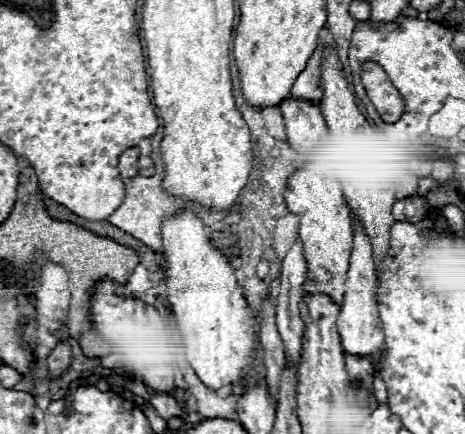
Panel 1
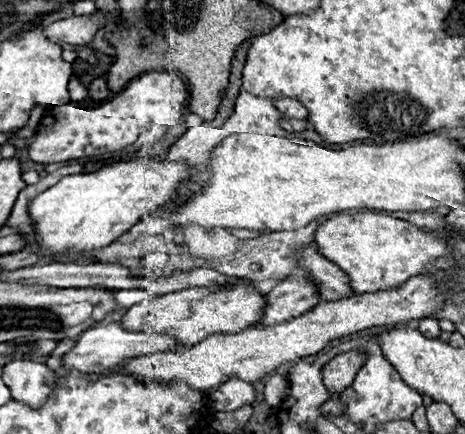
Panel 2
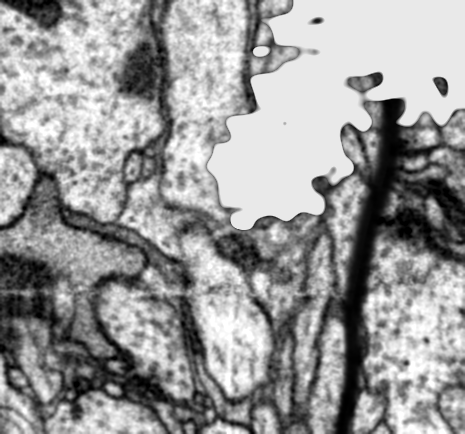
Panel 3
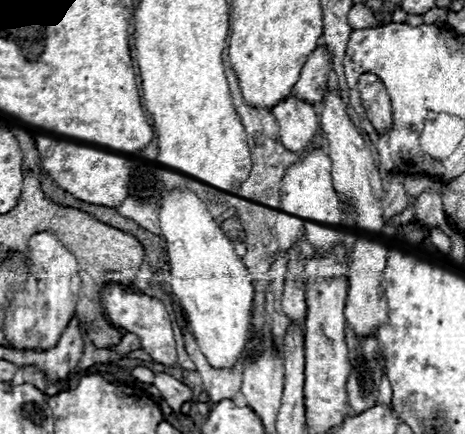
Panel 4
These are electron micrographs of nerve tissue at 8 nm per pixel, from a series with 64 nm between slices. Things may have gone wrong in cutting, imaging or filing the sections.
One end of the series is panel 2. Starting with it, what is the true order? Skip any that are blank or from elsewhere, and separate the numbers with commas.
2, 3, 1, 4

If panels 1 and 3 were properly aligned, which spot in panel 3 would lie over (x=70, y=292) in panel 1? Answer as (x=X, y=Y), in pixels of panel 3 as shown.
(x=79, y=294)

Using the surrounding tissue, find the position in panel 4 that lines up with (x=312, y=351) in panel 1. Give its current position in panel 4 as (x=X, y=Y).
(x=318, y=338)

